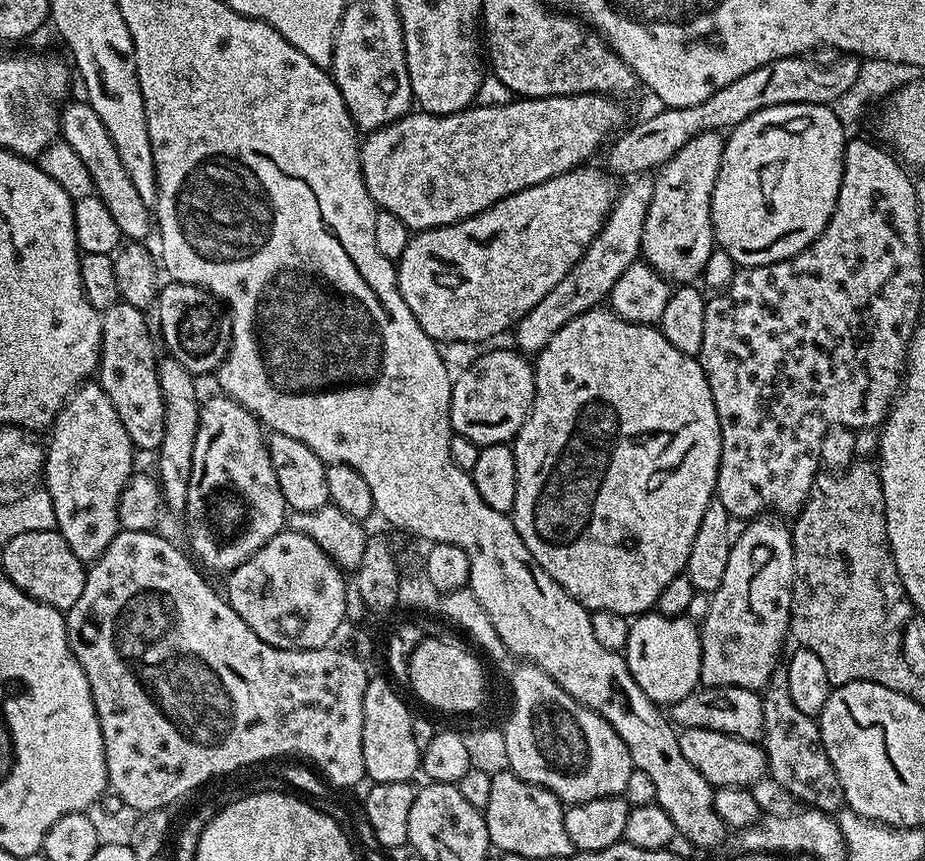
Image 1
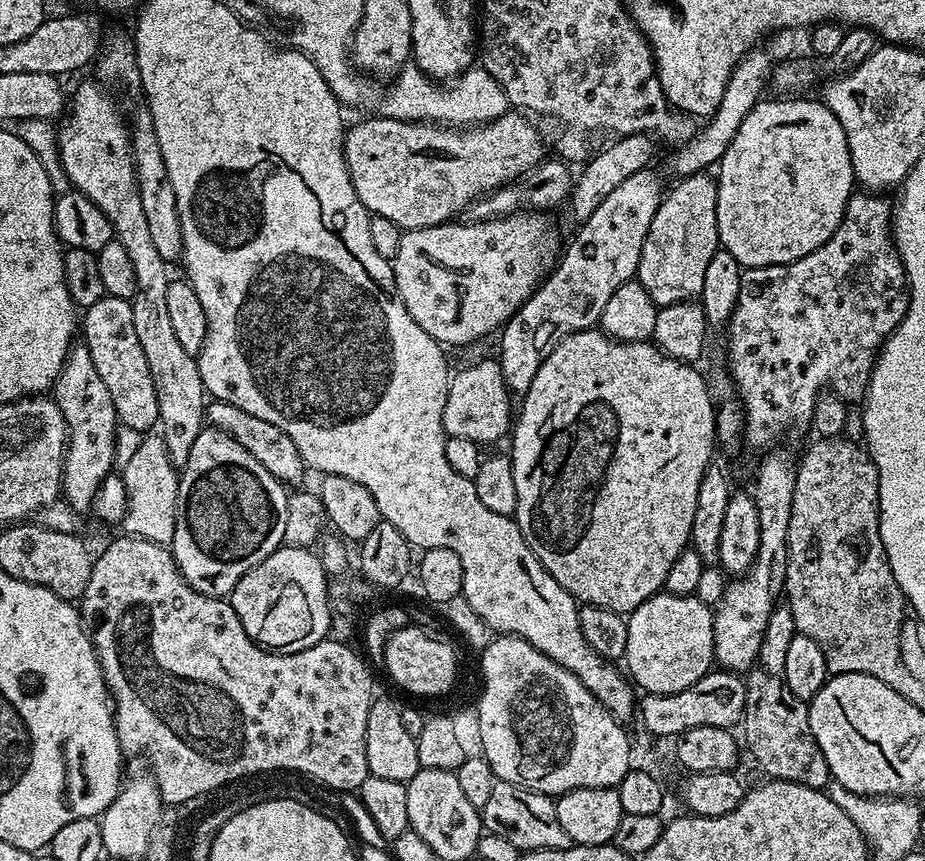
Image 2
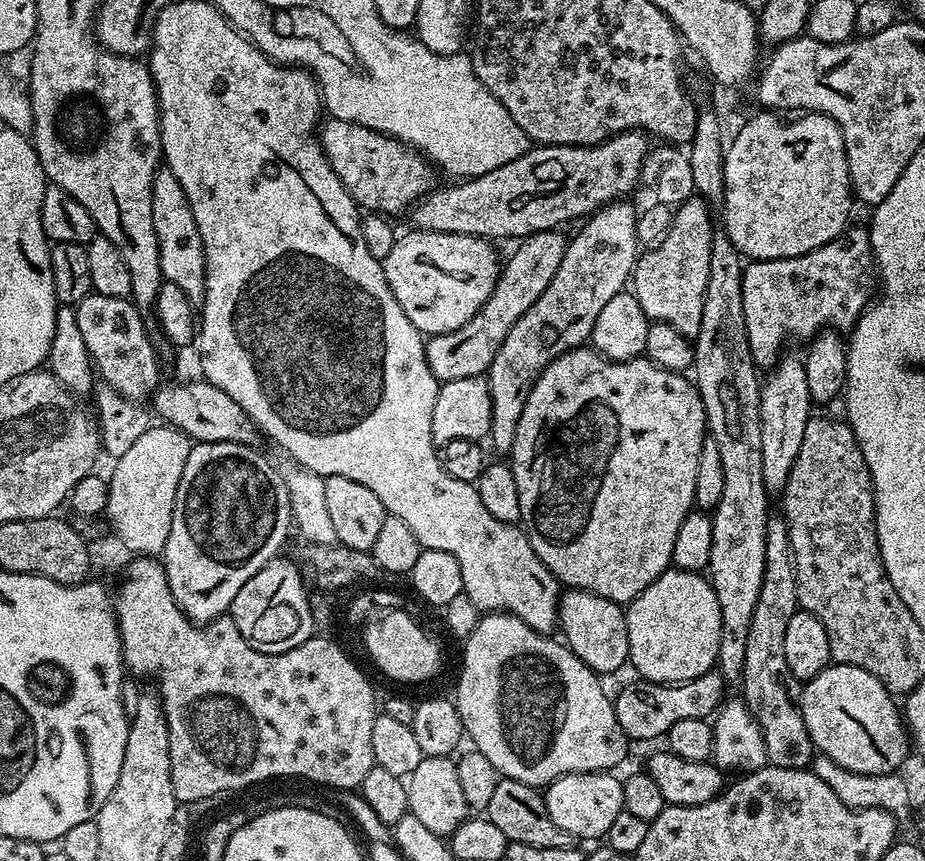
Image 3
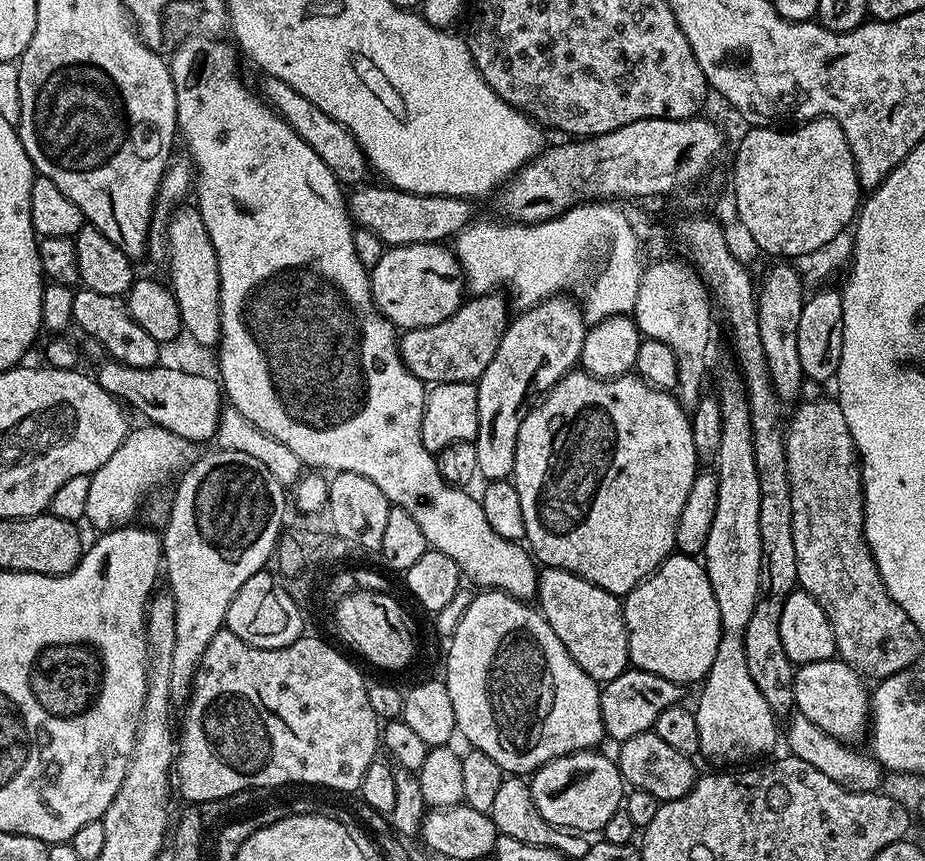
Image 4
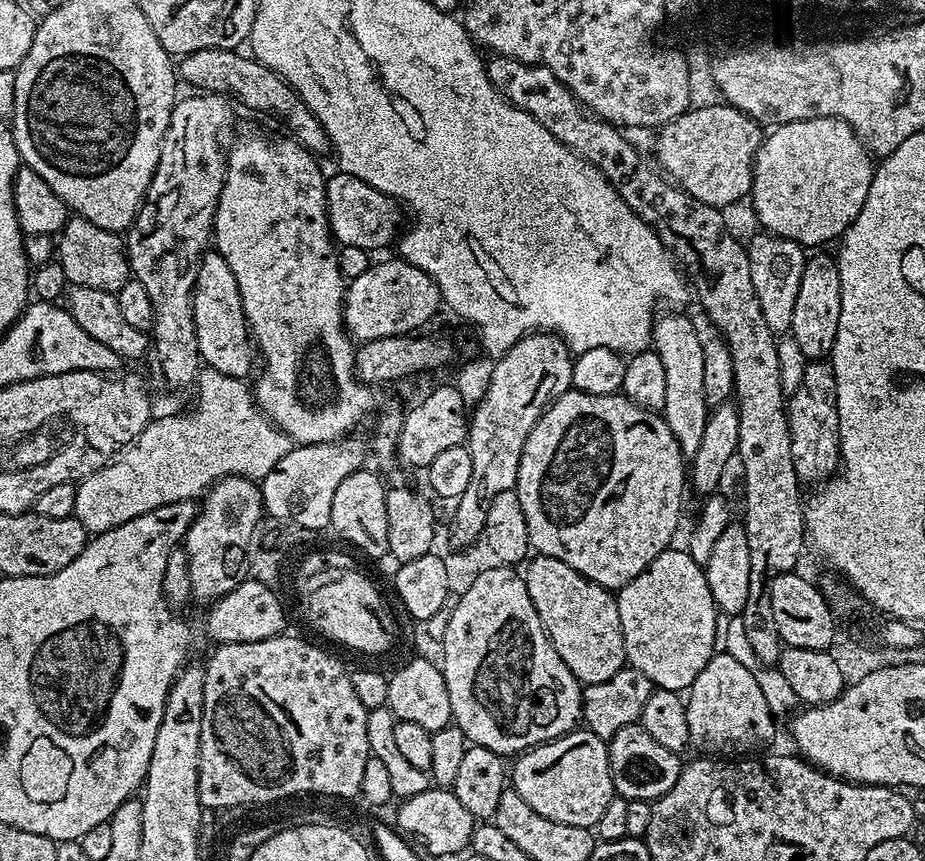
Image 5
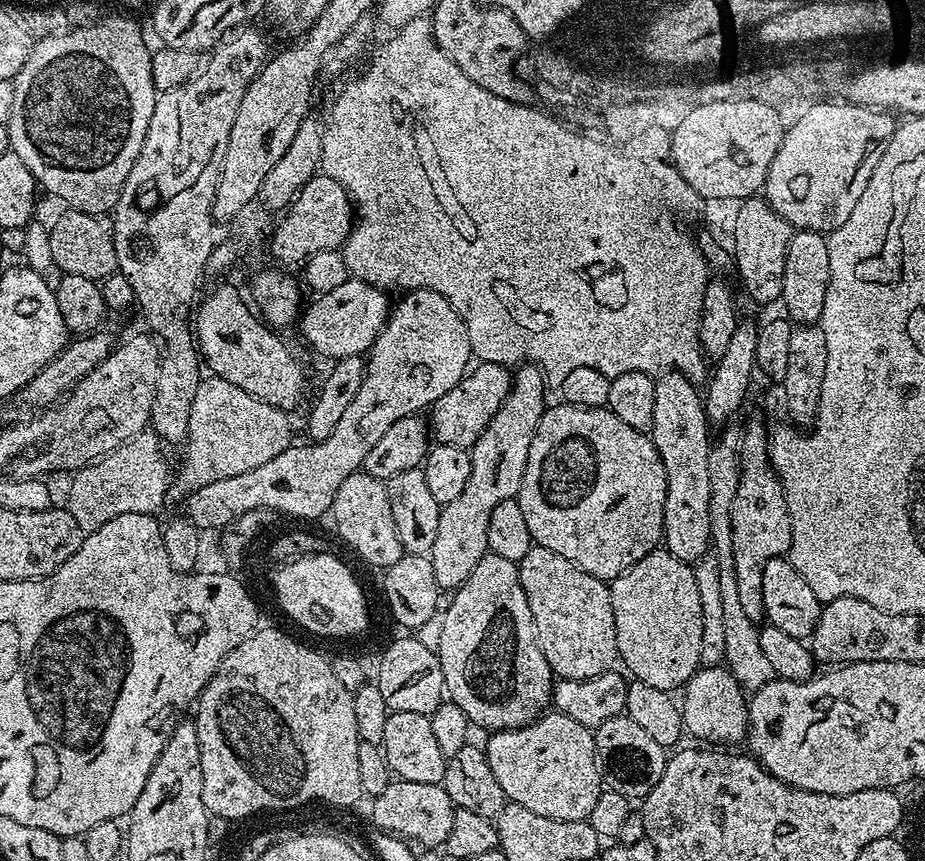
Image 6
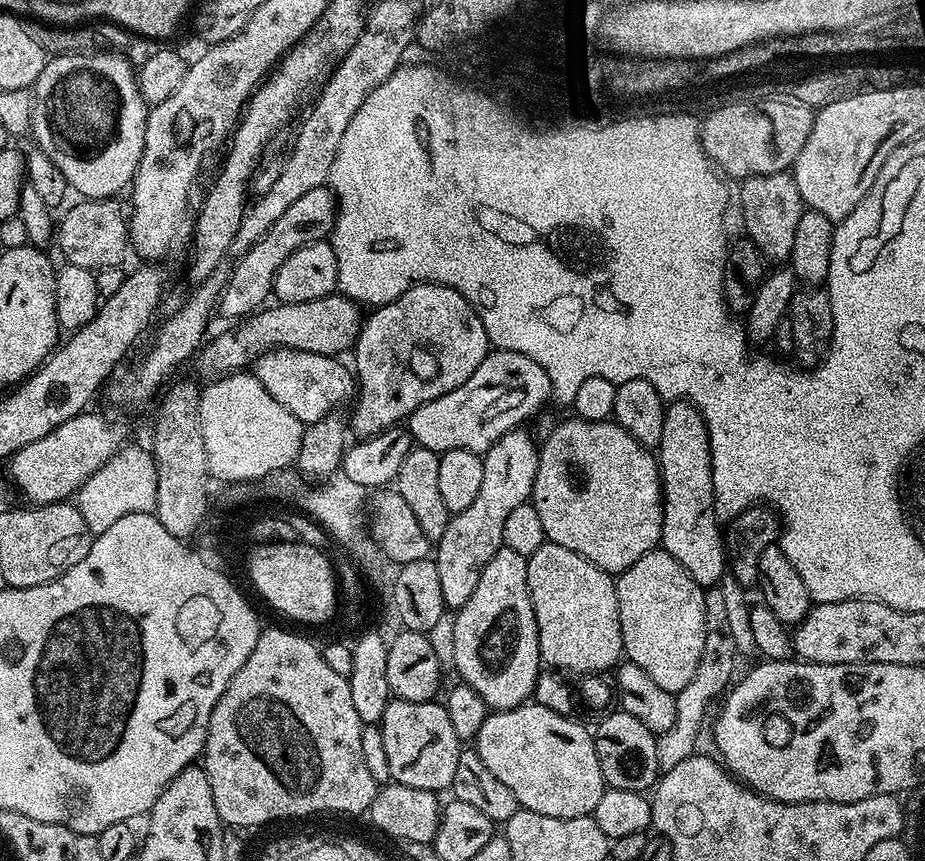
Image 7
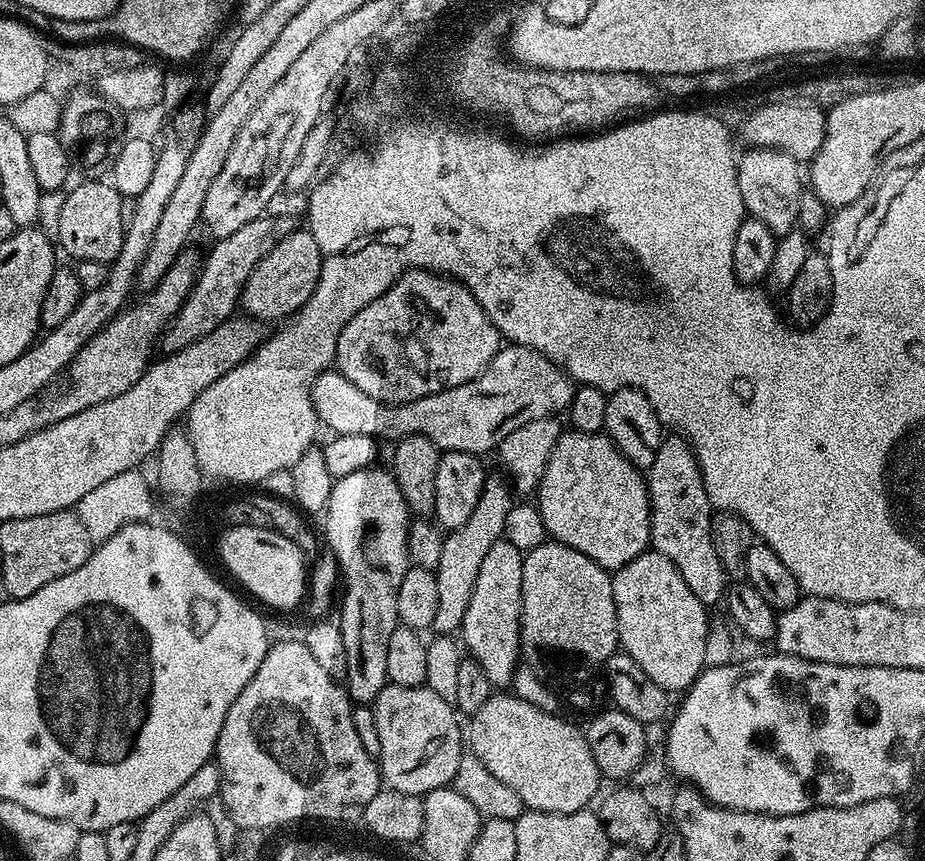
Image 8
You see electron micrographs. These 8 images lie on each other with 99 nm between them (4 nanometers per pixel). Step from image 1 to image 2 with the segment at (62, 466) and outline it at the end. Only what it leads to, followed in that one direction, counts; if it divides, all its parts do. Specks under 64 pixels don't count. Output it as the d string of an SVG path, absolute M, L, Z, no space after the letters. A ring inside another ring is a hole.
M82 342L73 343L68 357L58 374L50 395L68 427L68 449L64 452L62 470L62 499L78 513L87 513L96 503L96 495L107 476L113 475L115 465L115 440L118 429L114 398L106 390L106 382L94 367L94 358Z

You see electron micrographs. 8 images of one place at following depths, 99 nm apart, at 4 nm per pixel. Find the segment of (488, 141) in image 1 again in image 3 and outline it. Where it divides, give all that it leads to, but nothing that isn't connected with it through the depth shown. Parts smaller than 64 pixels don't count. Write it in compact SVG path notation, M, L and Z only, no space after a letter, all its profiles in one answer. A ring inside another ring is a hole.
M331 118L319 125L318 135L324 157L361 209L393 214L392 212L400 212L403 208L404 211L411 209L421 196L427 196L433 191L433 165L416 149L393 136L358 126L354 122Z

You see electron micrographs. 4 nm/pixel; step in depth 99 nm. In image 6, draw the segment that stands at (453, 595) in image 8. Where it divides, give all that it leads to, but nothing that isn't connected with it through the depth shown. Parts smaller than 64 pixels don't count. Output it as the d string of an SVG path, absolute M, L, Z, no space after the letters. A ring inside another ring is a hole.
M525 363L515 369L512 390L504 400L504 405L470 449L472 474L466 490L462 490L454 502L440 509L438 538L432 547L430 559L441 589L455 590L466 582L466 578L470 578L474 566L478 566L483 556L489 555L488 531L494 508L500 502L520 495L530 446L546 407L544 382L546 376L535 364Z

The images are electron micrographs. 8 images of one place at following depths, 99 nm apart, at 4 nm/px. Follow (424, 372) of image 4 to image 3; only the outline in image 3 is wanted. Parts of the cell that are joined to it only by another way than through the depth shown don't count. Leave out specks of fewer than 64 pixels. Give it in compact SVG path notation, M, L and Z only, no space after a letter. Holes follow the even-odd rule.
M563 231L535 232L523 237L512 257L505 259L500 271L500 278L490 298L466 322L466 326L458 326L458 330L450 330L446 334L427 337L424 349L426 362L438 381L453 380L454 378L474 378L484 376L494 362L494 354L502 350L502 342L506 342L506 334L514 330L514 322L538 302L542 290L550 286L558 266L568 249L569 237L563 236Z

